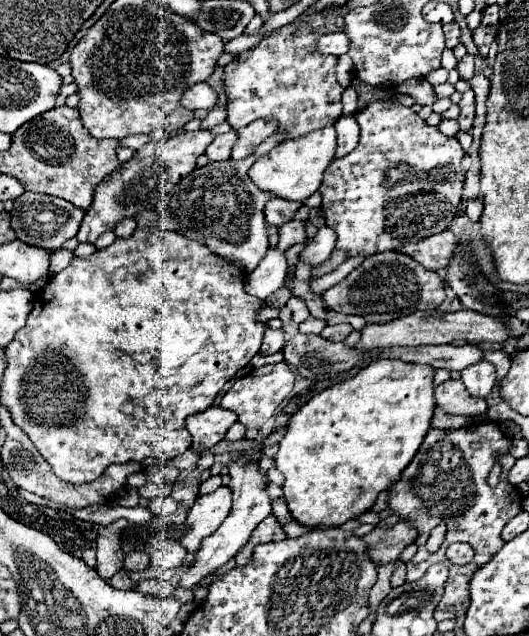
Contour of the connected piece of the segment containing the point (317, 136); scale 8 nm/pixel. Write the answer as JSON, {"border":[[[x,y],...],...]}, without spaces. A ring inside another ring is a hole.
{"border":[[[333,127],[311,131],[309,135],[303,135],[301,139],[291,139],[273,147],[267,155],[263,155],[261,159],[253,163],[253,167],[249,169],[249,177],[259,189],[269,191],[275,197],[289,199],[289,201],[303,201],[319,189],[325,169],[335,159],[335,149],[337,147],[335,147]]]}

